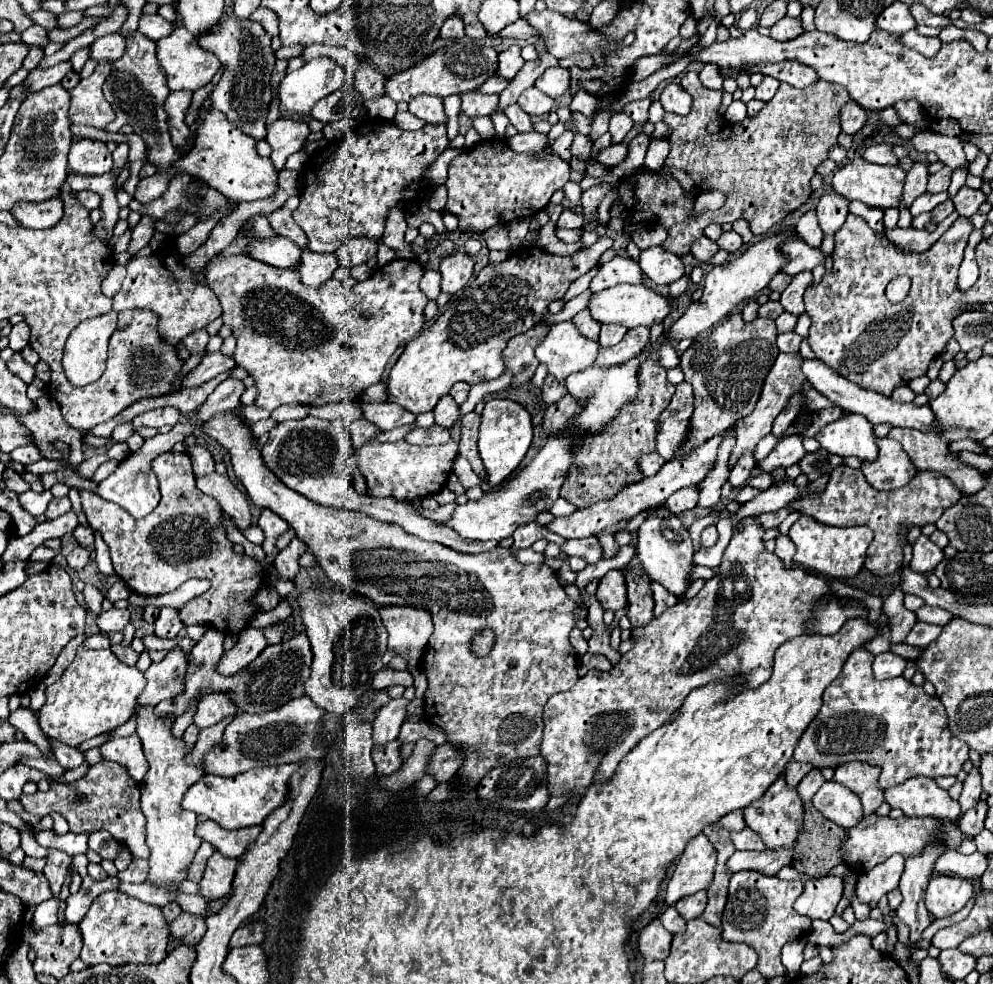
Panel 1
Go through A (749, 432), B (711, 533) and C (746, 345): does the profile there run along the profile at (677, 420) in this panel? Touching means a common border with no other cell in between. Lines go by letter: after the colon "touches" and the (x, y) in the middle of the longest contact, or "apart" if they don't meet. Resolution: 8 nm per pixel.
A: apart
B: apart
C: touches (691, 414)

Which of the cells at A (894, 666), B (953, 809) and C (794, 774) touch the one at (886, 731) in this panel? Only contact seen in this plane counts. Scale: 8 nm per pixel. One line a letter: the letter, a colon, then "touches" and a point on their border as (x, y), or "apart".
A: touches (879, 678)
B: touches (910, 778)
C: touches (804, 762)

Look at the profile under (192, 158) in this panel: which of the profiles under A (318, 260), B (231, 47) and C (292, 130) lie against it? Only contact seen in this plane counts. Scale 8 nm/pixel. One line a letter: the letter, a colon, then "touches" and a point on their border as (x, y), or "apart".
A: apart
B: touches (233, 124)
C: touches (273, 164)

